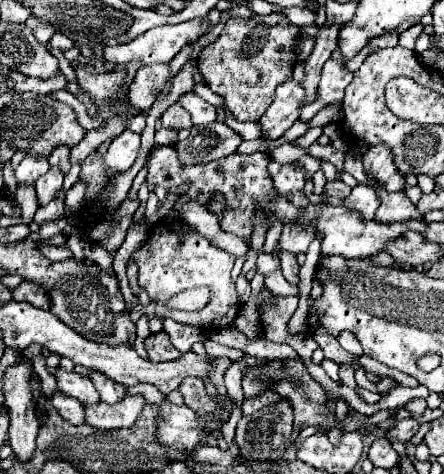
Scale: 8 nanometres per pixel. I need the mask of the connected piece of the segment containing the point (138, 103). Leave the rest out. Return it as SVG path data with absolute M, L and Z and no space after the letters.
M193 44L183 48L183 52L179 52L179 56L171 64L151 64L151 66L139 68L129 86L131 106L135 106L139 112L145 112L147 108L151 108L151 104L155 102L155 94L161 92L163 84L171 76L175 76L179 72L179 68L185 62L189 62L191 56L193 56Z

